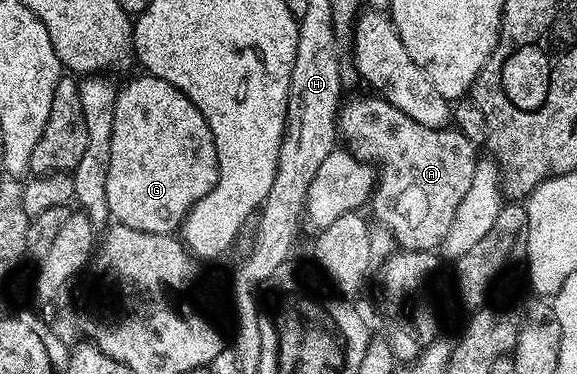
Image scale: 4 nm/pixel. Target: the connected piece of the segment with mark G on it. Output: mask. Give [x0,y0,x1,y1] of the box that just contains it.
[106,73,218,235]

